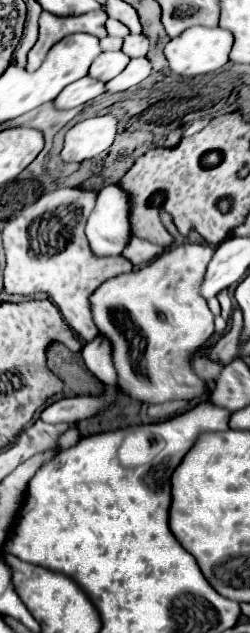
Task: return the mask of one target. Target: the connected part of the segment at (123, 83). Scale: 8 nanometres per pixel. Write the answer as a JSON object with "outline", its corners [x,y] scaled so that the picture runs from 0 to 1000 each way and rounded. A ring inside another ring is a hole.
{"outline":[[[536,92],[520,95],[520,101],[504,104],[504,111],[448,123],[424,139],[432,145],[496,145],[496,142],[520,142],[536,136],[552,136],[560,130],[576,130],[592,120],[608,117],[608,98],[592,92]]]}

